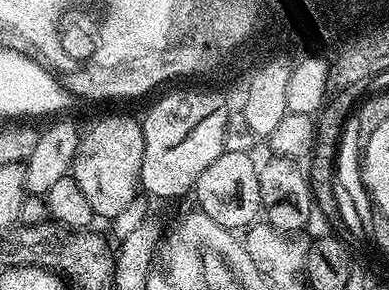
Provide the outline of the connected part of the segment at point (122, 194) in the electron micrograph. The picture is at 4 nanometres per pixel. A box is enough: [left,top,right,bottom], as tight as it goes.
[71,116,143,218]

